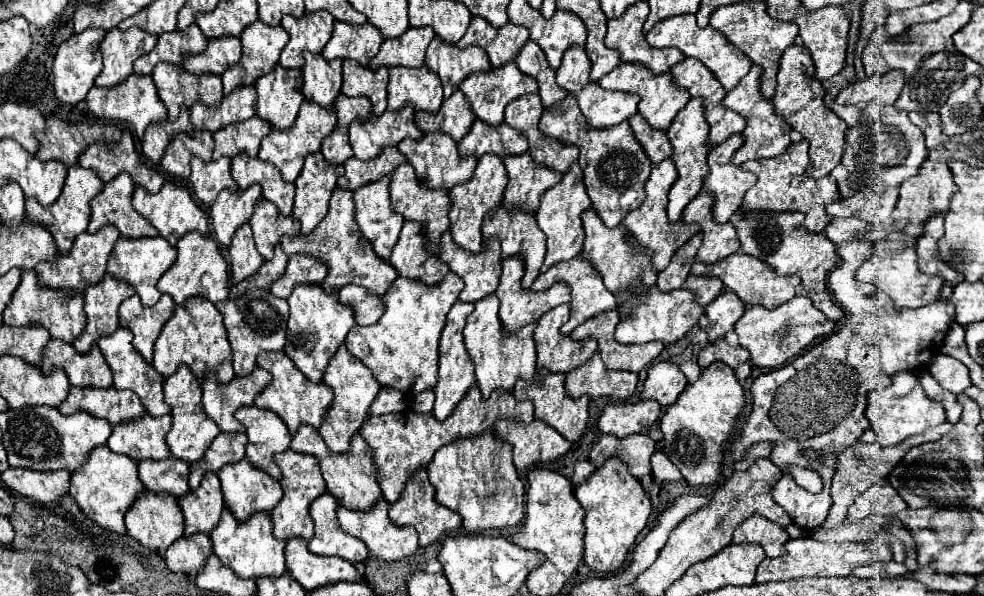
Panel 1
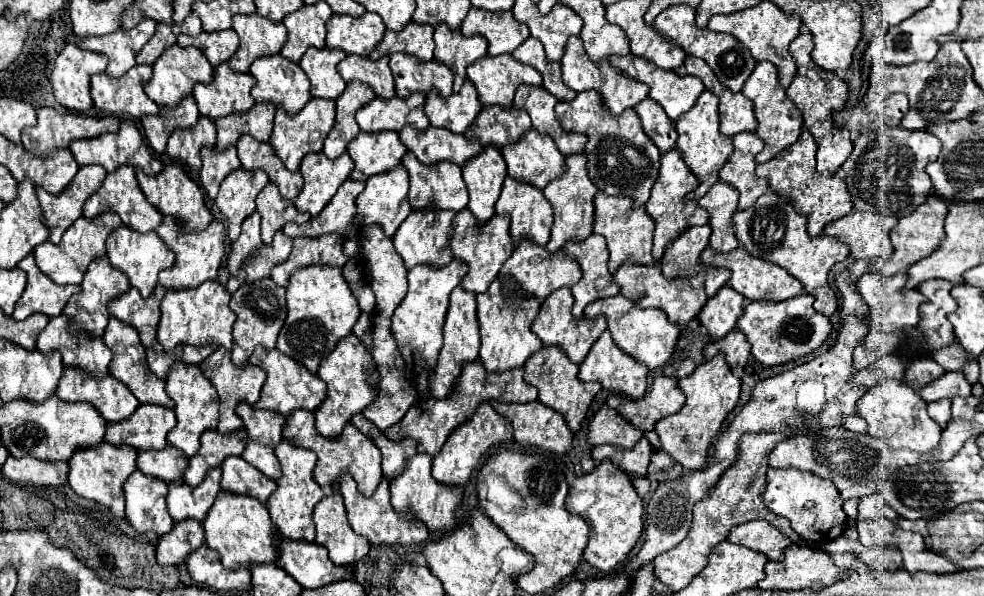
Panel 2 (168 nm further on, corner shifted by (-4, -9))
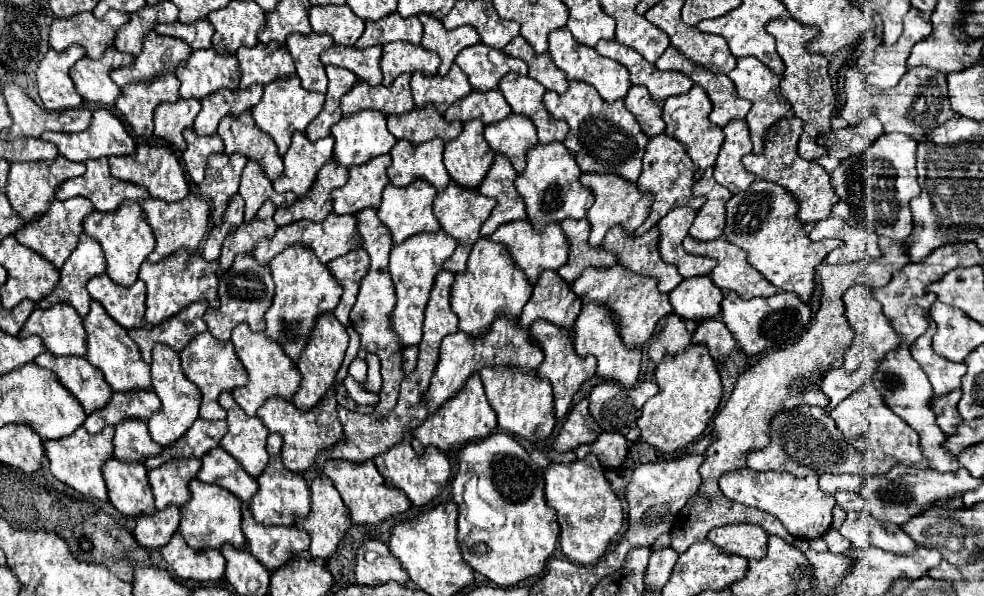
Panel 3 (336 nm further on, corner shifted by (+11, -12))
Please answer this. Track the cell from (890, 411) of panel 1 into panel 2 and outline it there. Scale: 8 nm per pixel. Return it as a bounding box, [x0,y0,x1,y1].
[857,379,941,453]

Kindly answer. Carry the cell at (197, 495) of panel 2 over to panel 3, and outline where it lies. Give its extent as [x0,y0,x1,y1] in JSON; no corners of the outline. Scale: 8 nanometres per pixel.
[148,460,200,508]

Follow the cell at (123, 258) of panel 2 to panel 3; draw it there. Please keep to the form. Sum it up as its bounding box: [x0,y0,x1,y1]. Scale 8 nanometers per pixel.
[82,200,154,286]

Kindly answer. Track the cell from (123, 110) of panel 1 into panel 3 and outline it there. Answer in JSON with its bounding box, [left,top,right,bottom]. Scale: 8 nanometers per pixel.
[70,48,134,106]

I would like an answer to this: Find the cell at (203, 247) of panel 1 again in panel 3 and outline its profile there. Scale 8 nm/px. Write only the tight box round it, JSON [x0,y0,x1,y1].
[140,192,208,262]

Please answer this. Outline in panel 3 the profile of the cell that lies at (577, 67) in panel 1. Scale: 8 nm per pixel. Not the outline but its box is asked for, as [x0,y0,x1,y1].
[548,28,630,102]

